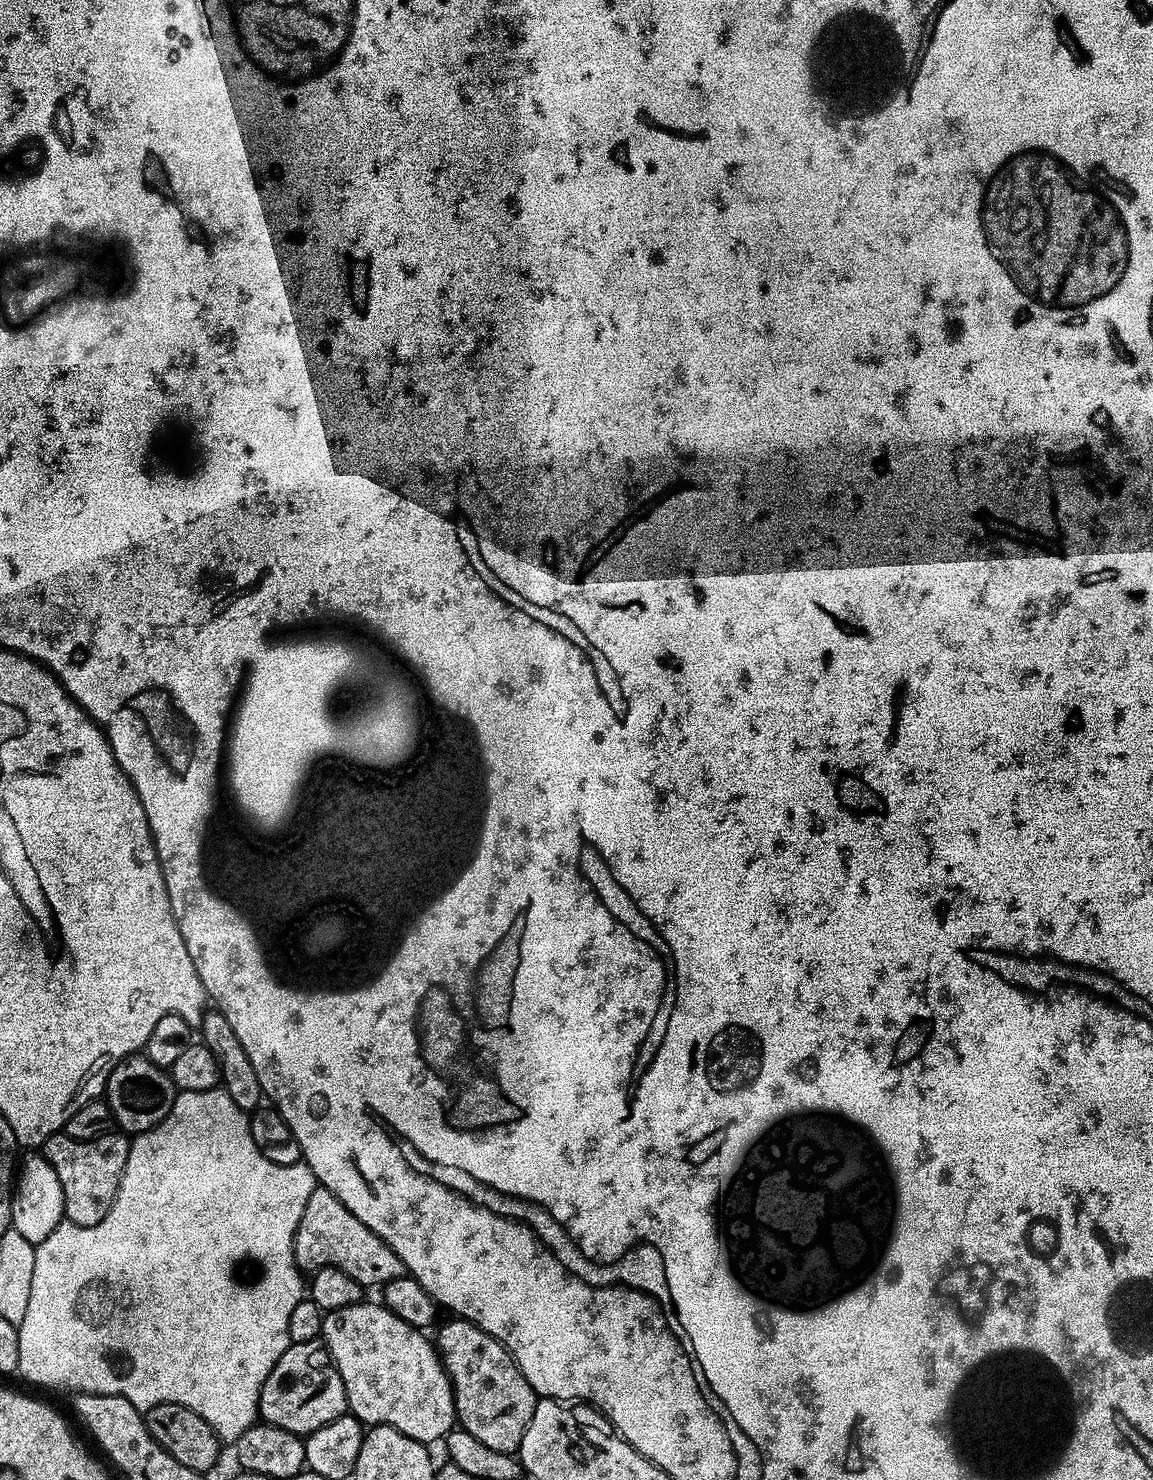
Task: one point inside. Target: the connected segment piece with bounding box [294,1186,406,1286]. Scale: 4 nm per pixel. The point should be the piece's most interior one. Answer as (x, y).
(329, 1236)

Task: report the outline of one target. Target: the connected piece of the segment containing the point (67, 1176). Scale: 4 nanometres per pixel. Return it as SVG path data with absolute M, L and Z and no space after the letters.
M62 1130L55 1132L50 1138L46 1138L46 1142L42 1146L42 1155L50 1162L50 1166L54 1166L54 1174L58 1174L58 1182L62 1182L62 1198L64 1199L64 1220L67 1223L77 1224L81 1230L96 1228L102 1222L102 1218L106 1218L106 1214L110 1210L110 1206L114 1202L114 1198L118 1194L120 1184L124 1181L124 1171L126 1170L126 1162L133 1155L132 1148L128 1145L129 1137L119 1130L107 1132L105 1136L99 1136L93 1140L75 1140L67 1136Z

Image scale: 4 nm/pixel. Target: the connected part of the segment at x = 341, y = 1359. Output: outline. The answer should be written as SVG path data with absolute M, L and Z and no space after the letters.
M361 1302L354 1306L346 1306L342 1310L334 1310L327 1313L324 1317L324 1331L322 1333L323 1343L329 1352L332 1353L332 1361L336 1363L338 1374L342 1378L342 1386L346 1390L346 1398L348 1399L348 1412L355 1416L361 1424L365 1426L375 1426L377 1424L385 1424L394 1430L398 1430L402 1434L406 1434L410 1438L414 1438L419 1444L435 1445L434 1442L443 1441L449 1432L453 1431L454 1425L457 1423L456 1418L456 1393L452 1391L452 1383L448 1381L448 1372L444 1369L444 1363L440 1361L440 1353L436 1351L433 1341L428 1340L427 1335L422 1334L421 1329L410 1326L406 1322L402 1322L402 1318L398 1318L393 1312L385 1308L383 1303L368 1304L369 1302Z

